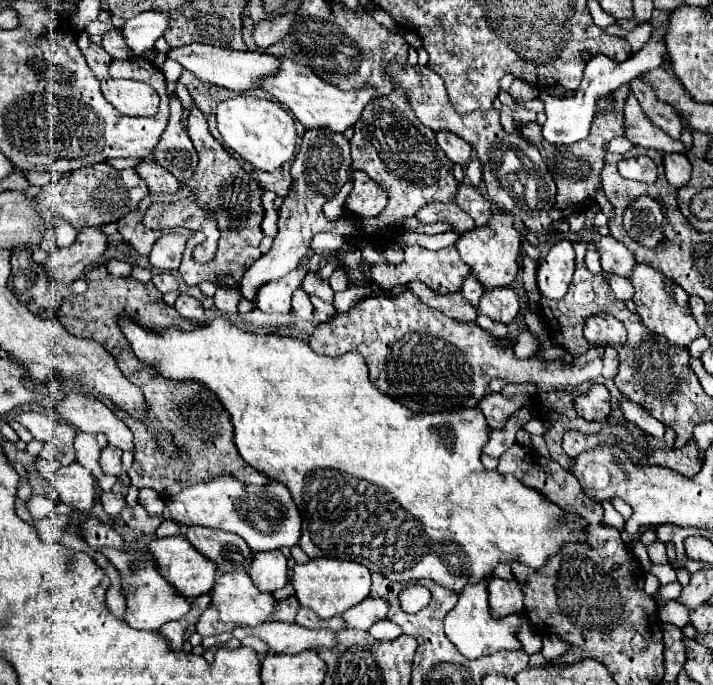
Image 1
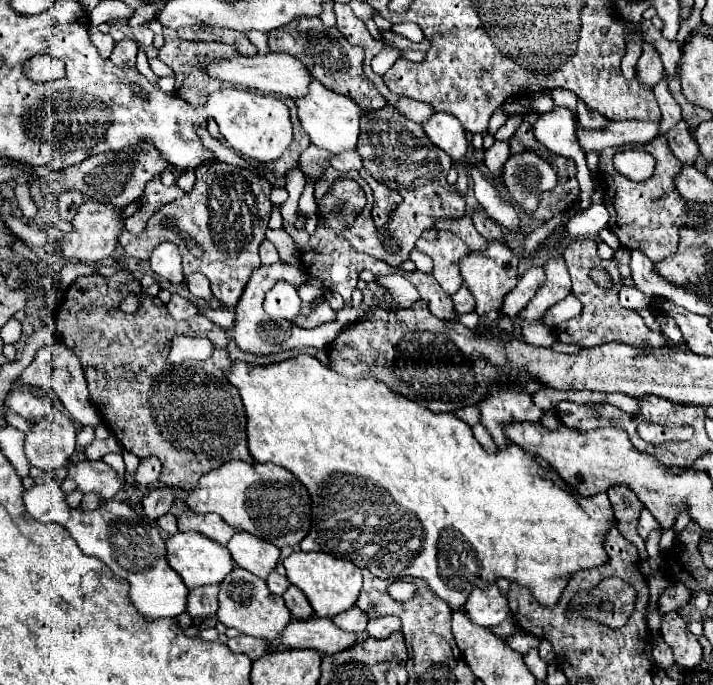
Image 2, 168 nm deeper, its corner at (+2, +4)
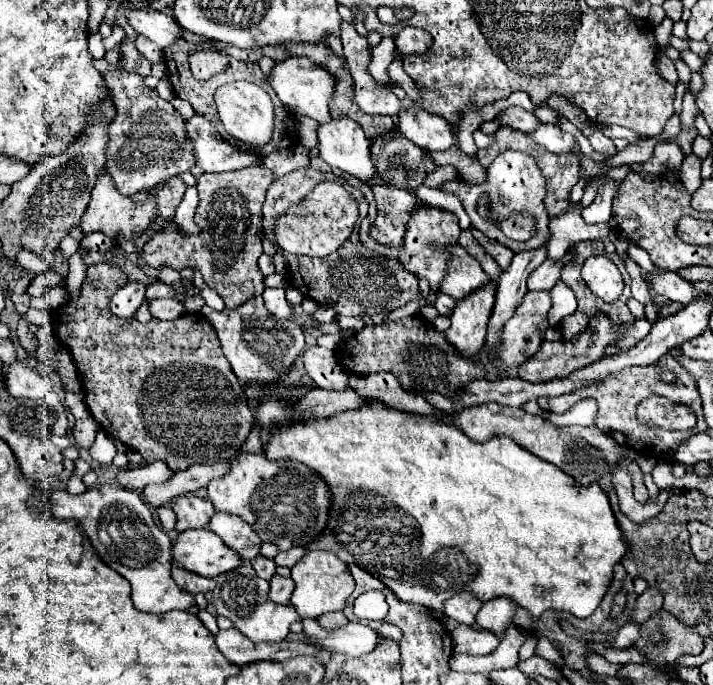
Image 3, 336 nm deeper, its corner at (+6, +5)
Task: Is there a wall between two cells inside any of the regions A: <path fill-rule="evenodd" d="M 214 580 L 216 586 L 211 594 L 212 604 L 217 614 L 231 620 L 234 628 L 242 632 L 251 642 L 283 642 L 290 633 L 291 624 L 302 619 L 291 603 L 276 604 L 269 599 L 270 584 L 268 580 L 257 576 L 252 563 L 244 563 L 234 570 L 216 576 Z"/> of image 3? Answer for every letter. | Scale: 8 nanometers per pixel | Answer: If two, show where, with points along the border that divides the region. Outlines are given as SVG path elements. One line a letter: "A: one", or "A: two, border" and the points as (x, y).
A: one

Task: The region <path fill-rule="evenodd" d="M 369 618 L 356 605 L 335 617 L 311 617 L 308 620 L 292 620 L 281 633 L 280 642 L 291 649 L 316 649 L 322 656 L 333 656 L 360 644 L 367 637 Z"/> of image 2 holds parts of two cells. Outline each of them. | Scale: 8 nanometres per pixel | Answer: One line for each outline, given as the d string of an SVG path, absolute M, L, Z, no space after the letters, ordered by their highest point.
M356 605L332 617L333 623L343 631L366 634L369 618Z
M329 617L292 620L281 633L280 642L291 649L316 649L322 656L333 656L360 644L367 637L343 631Z

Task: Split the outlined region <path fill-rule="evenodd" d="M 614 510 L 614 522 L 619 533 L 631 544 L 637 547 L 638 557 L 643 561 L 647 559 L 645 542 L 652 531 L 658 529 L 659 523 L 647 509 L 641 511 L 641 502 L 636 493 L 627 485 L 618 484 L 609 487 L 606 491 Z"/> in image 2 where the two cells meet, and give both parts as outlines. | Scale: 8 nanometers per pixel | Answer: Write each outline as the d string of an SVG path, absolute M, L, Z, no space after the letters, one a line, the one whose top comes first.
M624 484L609 487L606 492L613 506L614 522L619 533L637 547L638 557L641 561L647 559L648 552L645 551L646 540L642 540L642 537L640 537L637 531L641 507L643 507L641 505L642 501L635 497L636 493L633 493L634 491L631 491Z
M643 509L639 515L637 531L642 537L642 540L647 540L647 537L651 534L652 531L658 529L659 523L653 514L647 509Z

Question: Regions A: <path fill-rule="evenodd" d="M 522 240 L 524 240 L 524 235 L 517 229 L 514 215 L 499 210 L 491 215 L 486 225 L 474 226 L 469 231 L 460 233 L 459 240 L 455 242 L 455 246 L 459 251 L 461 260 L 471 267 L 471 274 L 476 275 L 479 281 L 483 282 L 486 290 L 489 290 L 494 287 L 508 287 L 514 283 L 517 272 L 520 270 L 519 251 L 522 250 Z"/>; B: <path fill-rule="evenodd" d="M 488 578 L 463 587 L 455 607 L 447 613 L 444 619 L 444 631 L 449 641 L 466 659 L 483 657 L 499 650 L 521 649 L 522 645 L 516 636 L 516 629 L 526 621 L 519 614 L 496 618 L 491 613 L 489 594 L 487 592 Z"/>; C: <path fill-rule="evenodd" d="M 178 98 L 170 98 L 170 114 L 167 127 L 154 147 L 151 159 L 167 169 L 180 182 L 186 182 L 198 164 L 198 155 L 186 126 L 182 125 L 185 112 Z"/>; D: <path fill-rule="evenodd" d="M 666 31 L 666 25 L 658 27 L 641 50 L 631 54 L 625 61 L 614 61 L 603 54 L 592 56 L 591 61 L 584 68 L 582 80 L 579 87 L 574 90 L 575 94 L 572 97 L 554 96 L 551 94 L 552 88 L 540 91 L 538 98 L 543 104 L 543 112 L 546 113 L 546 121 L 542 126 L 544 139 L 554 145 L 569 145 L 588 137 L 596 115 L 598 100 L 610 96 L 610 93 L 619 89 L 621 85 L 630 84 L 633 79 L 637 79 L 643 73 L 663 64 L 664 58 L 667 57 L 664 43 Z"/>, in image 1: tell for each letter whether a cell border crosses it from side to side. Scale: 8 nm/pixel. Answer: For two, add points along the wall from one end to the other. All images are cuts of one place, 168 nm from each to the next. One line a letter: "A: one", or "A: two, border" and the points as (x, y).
A: one
B: one
C: one
D: one

